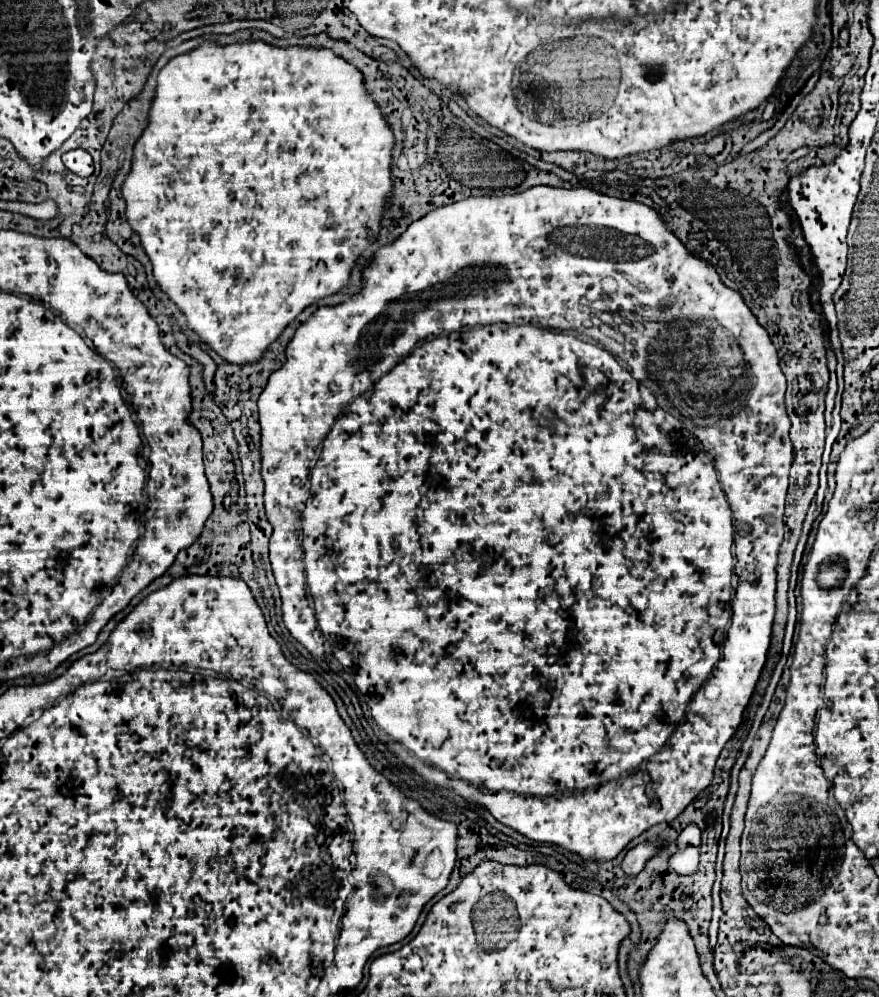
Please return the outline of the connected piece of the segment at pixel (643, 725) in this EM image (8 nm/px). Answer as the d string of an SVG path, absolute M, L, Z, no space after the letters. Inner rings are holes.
M534 186L534 188L530 188L530 190L526 190L526 192L522 192L522 194L514 194L514 196L470 196L470 198L466 198L466 200L460 200L460 202L454 202L454 204L450 204L450 206L442 206L442 208L436 208L436 210L432 210L432 212L428 212L428 214L426 214L426 216L424 216L424 218L420 218L420 220L416 220L416 222L412 222L412 224L410 224L410 226L408 226L408 228L406 228L406 232L404 232L404 234L402 234L402 236L398 236L398 238L396 238L396 240L394 240L394 242L392 242L392 244L386 244L386 246L382 246L382 248L378 248L378 250L376 250L376 252L374 252L374 256L372 256L372 258L370 258L370 262L368 262L368 264L366 264L366 266L364 266L364 268L362 268L362 288L360 288L360 292L358 292L358 294L354 294L354 296L352 296L352 298L348 298L348 300L346 300L346 302L340 302L340 304L336 304L336 306L324 306L324 308L318 308L318 310L316 310L316 312L314 312L314 314L312 314L312 316L310 316L310 318L308 318L308 320L306 320L306 322L304 322L304 324L302 324L302 326L300 326L300 328L298 328L298 330L296 330L296 334L294 334L294 338L292 338L292 342L290 342L290 344L288 344L288 348L286 348L286 364L284 364L284 366L282 366L282 368L280 368L280 370L276 370L276 372L274 372L274 374L272 374L272 376L270 376L270 380L268 380L268 384L266 384L266 388L264 388L264 392L262 392L262 394L260 394L260 398L258 398L258 410L260 410L260 426L262 426L262 448L260 448L260 450L262 450L262 478L264 478L264 484L266 484L266 490L264 490L264 506L266 506L266 516L268 516L268 522L270 522L270 524L272 524L272 528L274 528L274 532L272 532L272 538L270 538L270 562L272 562L272 572L274 572L274 578L276 578L276 584L278 584L278 588L280 588L280 594L282 594L282 616L284 616L284 624L286 624L286 628L288 628L288 630L290 630L290 634L292 634L292 636L294 636L294 638L296 638L296 640L298 640L298 642L300 642L300 644L302 644L302 646L304 646L304 648L306 648L306 650L308 650L308 652L310 652L310 654L312 654L312 656L314 656L314 657L316 657L316 658L322 658L322 660L326 660L326 662L328 662L328 666L330 666L330 668L332 668L332 670L334 670L334 661L335 661L335 662L338 662L338 664L337 664L337 665L336 665L336 670L340 670L340 672L338 672L338 674L344 674L344 670L346 670L346 672L348 672L348 674L352 674L352 676L354 676L354 684L356 684L356 686L358 686L358 690L360 690L360 692L362 692L362 696L364 696L364 700L366 700L366 702L368 702L368 706L370 706L370 712L372 712L372 718L374 718L374 720L376 720L376 724L378 724L378 726L380 726L380 728L382 728L382 730L384 730L384 731L382 731L382 732L379 732L379 733L378 733L378 736L377 736L377 737L378 737L378 738L380 738L380 739L382 739L382 742L384 742L384 743L387 743L387 742L388 742L388 744L390 744L390 746L392 746L392 748L394 748L394 752L396 752L396 754L398 754L398 756L400 756L400 758L402 758L402 760L404 760L404 762L406 762L406 764L408 764L408 766L410 766L410 768L414 768L414 770L416 770L416 772L418 772L418 774L420 774L420 776L424 776L424 778L426 778L426 780L428 780L428 782L434 782L434 784L438 784L438 786L448 786L448 788L454 788L454 790L456 790L456 792L458 792L458 794L460 794L460 796L462 796L462 798L466 798L466 800L476 800L476 802L478 802L478 804L482 804L482 806L486 806L486 808L488 808L488 810L490 810L490 814L492 814L492 816L494 816L494 818L496 818L496 820L498 820L498 822L502 822L502 824L504 824L504 826L510 826L510 828L514 828L514 830L518 830L518 832L520 832L520 834L524 834L524 836L528 836L528 838L530 838L530 840L536 840L536 842L550 842L550 844L558 844L558 846L562 846L562 848L566 848L566 850L570 850L570 852L576 852L576 854L580 854L580 856L584 856L584 858L594 858L594 860L612 860L612 858L616 858L616 856L618 856L618 854L620 854L620 852L622 852L622 850L624 850L624 848L626 848L626 846L628 846L628 844L630 844L630 842L632 842L632 840L634 840L634 838L636 838L636 836L640 836L640 834L642 834L642 832L644 832L644 830L648 830L648 828L650 828L650 826L654 826L654 824L660 824L660 822L672 822L672 820L674 820L674 818L676 818L676 816L678 816L678 814L682 814L682 812L684 812L684 808L686 808L686 806L688 806L688 804L690 804L690 802L692 802L692 800L694 800L694 798L696 798L696 796L698 796L698 794L700 794L700 792L702 792L702 790L704 790L704 788L706 788L706 786L708 786L708 784L710 784L710 782L712 782L712 778L714 778L714 766L716 766L716 760L718 760L718 756L720 756L720 752L722 752L722 750L724 750L724 746L726 746L726 742L728 742L728 740L730 740L730 738L732 738L732 734L734 734L734 732L736 732L736 728L738 728L738 726L740 726L740 722L742 722L742 712L744 712L744 708L746 708L746 706L748 706L748 702L750 702L750 698L752 698L752 692L754 692L754 686L756 686L756 682L758 682L758 678L760 678L760 672L762 672L762 668L764 668L764 664L766 664L766 654L768 654L768 648L770 648L770 636L772 636L772 625L773 625L773 622L774 622L774 616L775 616L775 594L776 594L776 577L777 577L777 573L776 573L776 566L777 566L777 564L778 564L778 548L780 548L780 544L782 544L782 536L784 536L784 533L785 533L785 531L784 531L784 525L785 525L785 524L784 524L784 520L782 520L782 516L784 516L784 510L785 510L785 498L786 498L786 490L788 490L788 470L790 470L790 464L792 464L792 454L794 454L794 452L792 452L792 442L790 442L790 438L788 438L788 430L790 430L790 418L788 418L788 414L787 414L787 411L786 411L786 406L784 406L784 392L786 392L786 389L787 389L787 380L786 380L786 378L784 378L784 374L782 374L782 370L780 370L780 360L778 360L778 354L776 354L776 348L774 348L774 344L772 344L772 342L770 342L770 336L768 336L768 332L766 332L766 330L764 330L764 328L762 328L762 326L760 326L760 324L758 324L758 320L756 320L756 318L754 318L754 316L752 316L752 312L750 312L750 308L748 308L748 306L746 306L746 304L744 304L744 300L742 300L742 298L740 298L740 296L738 296L738 292L734 292L734 290L730 290L730 288L726 288L726 286L724 286L724 284L722 284L722 280L720 280L720 276L718 276L718 272L716 272L716 270L714 270L714 268L712 268L712 266L710 266L710 264L704 264L704 260L700 260L700 258L696 258L696 256L692 256L692 254L688 254L688 250L686 250L686 248L684 248L684 244L680 244L680 240L676 240L676 236L672 236L672 232L668 232L668 226L666 226L666 224L664 224L664 220L660 220L660 218L658 218L658 216L656 216L656 210L652 210L652 208L648 208L648 206L644 206L644 204L640 204L640 202L632 202L632 200L620 200L620 198L610 198L610 196L604 196L604 194L600 194L600 192L594 192L594 190L590 190L590 188L570 188L570 190L566 190L566 188L552 188L552 186ZM602 306L606 306L606 308L608 308L608 310L618 310L618 312L620 312L620 314L622 314L622 316L626 316L626 322L628 322L628 324L630 324L630 326L632 326L632 332L630 332L630 334L624 334L624 344L620 344L620 342L616 342L616 340L614 340L614 338L608 338L608 336L604 336L604 334L602 334L602 332L600 332L600 330L598 330L598 328L596 328L596 326L594 326L594 322L592 322L592 312L596 312L596 308L602 308ZM688 316L698 316L698 318L714 318L714 320L720 320L720 324L722 324L722 326L724 326L724 328L728 328L728 330L730 330L730 332L732 332L732 334L734 334L734 336L736 336L736 338L738 338L738 344L740 344L740 348L742 348L742 352L744 352L744 360L746 360L746 368L748 368L748 370L750 370L750 372L752 372L752 374L754 374L754 378L756 378L756 384L754 384L754 385L753 385L753 387L752 387L752 390L750 390L750 391L749 391L749 393L748 393L748 402L746 402L746 406L744 406L744 408L742 408L742 412L740 412L740 414L738 414L738 416L736 416L736 418L734 418L734 420L736 420L736 422L716 422L716 424L712 424L712 426L708 426L708 428L698 428L698 426L694 426L694 424L688 424L688 428L690 428L690 432L692 432L692 434L694 434L694 436L696 436L696 438L698 438L698 440L700 440L700 442L702 442L702 446L704 446L704 448L706 448L706 452L708 452L708 454L710 454L710 456L712 456L712 458L714 458L714 468L716 468L716 470L718 470L718 478L720 478L720 482L718 482L718 478L716 478L716 470L714 470L714 468L712 468L712 462L710 462L710 458L708 458L708 454L706 454L706 452L704 452L704 450L702 450L702 446L700 446L700 442L698 442L698 440L696 440L696 438L694 438L694 436L690 436L690 432L688 432L688 430L684 430L684 426L682 426L682 424L680 424L680 422L678 422L678 420L676 420L676 418L674 418L674 416L670 416L670 414L668 414L668 412L664 412L664 410L662 410L662 408L658 408L658 404L656 404L656 398L654 398L654 396L652 396L652 394L650 394L650 392L648 392L648 390L646 390L646 386L644 386L644 392L642 392L642 386L640 386L640 382L638 382L638 380L634 380L634 378L632 378L632 376L630 376L630 372L628 372L628 370L624 370L624 368L622 368L622 366L620 366L620 364L618 364L618 362L616 362L616 358L614 358L614 356L618 356L618 358L620 358L620 356L628 356L628 360L632 360L632 352L644 352L644 356L646 356L646 358L642 358L642 360L646 360L646 362L642 362L642 368L646 368L646 366L647 366L647 361L648 361L648 352L646 352L646 340L648 340L648 338L655 338L655 337L644 337L644 332L654 332L654 330L656 330L656 326L660 326L660 324L664 324L664 322L666 322L666 320L670 320L670 318L688 318ZM732 540L734 540L734 548L736 548L736 568L734 568L734 558L732 558ZM732 570L734 570L734 572L736 572L736 576L738 576L738 586L736 586L736 590L734 590L734 596L732 596L732 574L734 574L734 572L732 572Z

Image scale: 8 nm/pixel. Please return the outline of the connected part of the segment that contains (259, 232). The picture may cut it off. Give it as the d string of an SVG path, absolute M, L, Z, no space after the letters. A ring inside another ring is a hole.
M204 42L200 48L172 58L158 74L156 98L150 108L150 124L134 146L132 170L126 176L122 188L126 200L126 218L130 226L140 234L142 246L154 266L156 282L184 312L188 326L226 362L256 362L306 306L342 290L348 284L350 270L356 258L376 240L380 232L380 218L384 214L388 192L392 188L392 148L392 130L388 128L388 122L380 114L380 108L376 106L372 96L364 92L360 72L356 72L356 68L352 68L352 64L348 64L346 60L334 56L334 52L298 46L276 48L264 42L230 46Z

